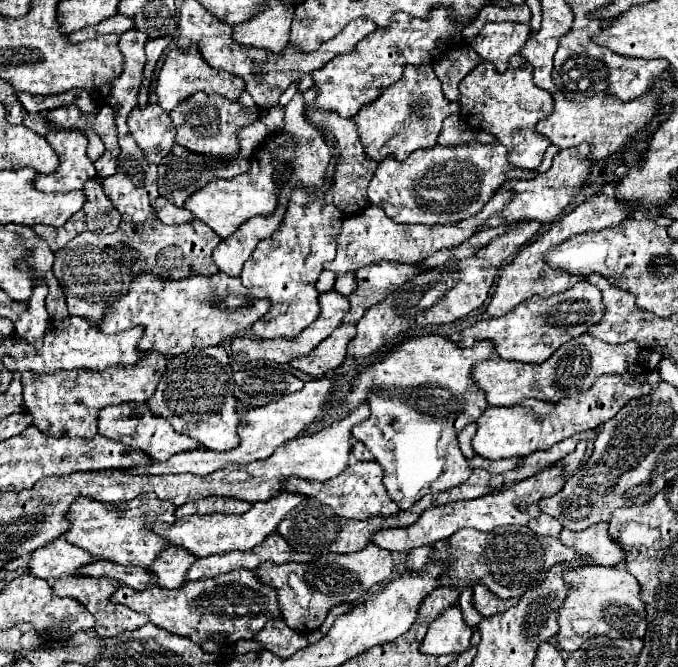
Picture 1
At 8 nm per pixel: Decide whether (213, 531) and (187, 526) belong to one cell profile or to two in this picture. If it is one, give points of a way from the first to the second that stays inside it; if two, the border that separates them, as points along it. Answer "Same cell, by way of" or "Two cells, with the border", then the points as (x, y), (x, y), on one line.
Same cell, by way of (199, 534)

